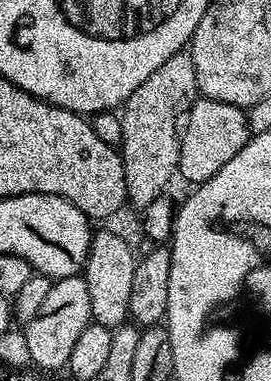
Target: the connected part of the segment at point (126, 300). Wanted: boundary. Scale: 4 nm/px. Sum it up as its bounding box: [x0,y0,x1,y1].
[82,230,136,330]

